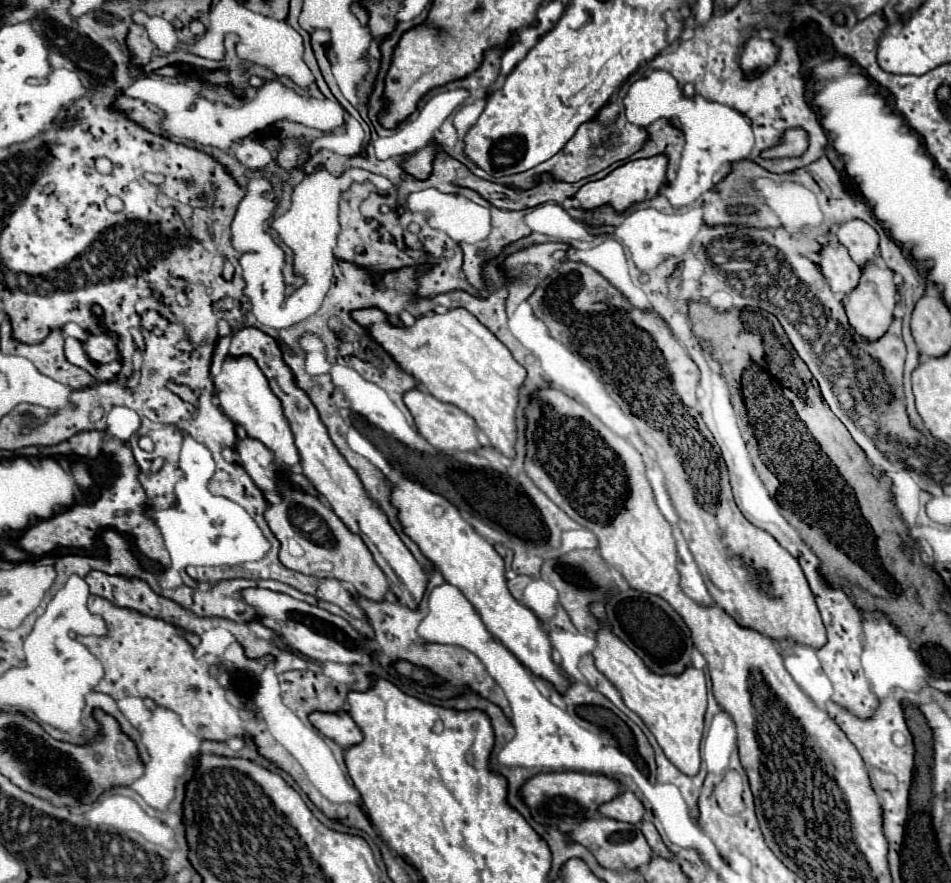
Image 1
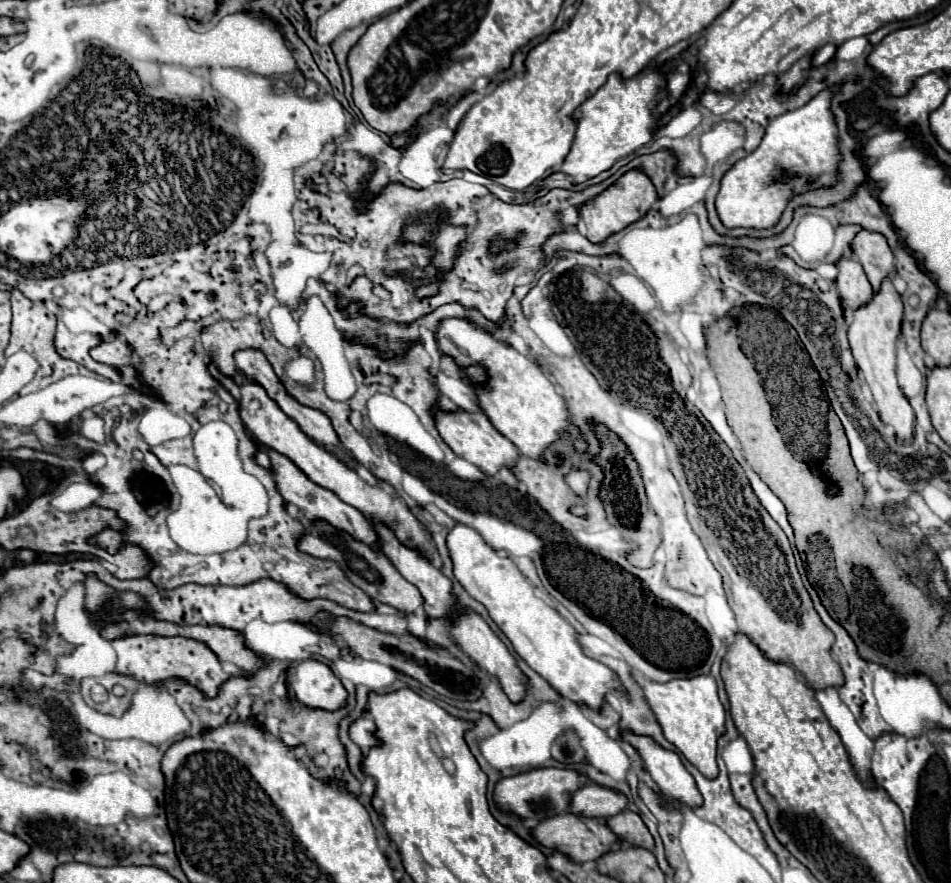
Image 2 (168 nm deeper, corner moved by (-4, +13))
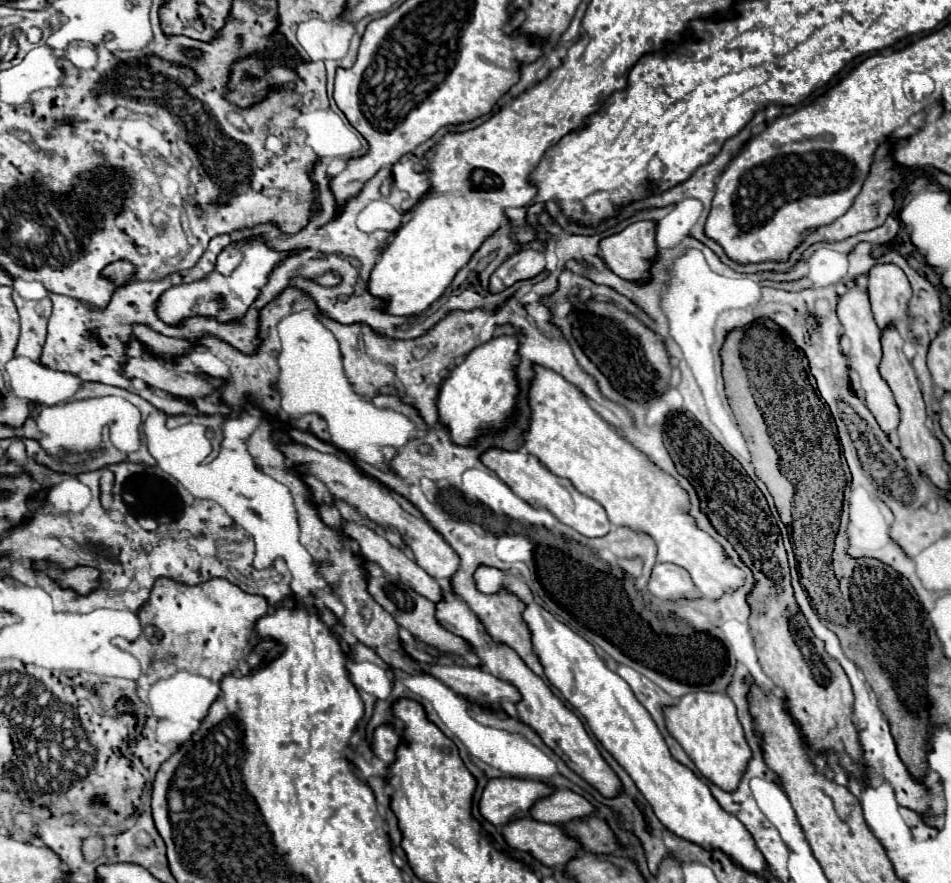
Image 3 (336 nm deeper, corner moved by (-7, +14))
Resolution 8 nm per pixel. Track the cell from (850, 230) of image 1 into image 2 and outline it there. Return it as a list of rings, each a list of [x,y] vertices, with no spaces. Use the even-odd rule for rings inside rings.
[[[862,229],[856,233],[852,241],[852,253],[862,263],[874,291],[878,289],[880,281],[888,275],[894,275],[894,255],[888,247],[888,241],[882,233]]]

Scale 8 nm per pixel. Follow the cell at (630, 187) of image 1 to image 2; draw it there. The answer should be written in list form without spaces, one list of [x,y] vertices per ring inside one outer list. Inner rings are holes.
[[[632,169],[632,171],[624,173],[618,181],[614,181],[608,189],[604,189],[600,195],[596,195],[580,205],[580,215],[578,215],[576,227],[592,243],[600,243],[610,233],[616,233],[616,231],[624,229],[626,225],[638,221],[656,203],[656,199],[658,199],[658,193],[656,193],[652,179],[642,169]]]

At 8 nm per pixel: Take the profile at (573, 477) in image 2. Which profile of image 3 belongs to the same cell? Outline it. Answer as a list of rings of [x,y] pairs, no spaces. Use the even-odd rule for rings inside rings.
[[[535,366],[529,404],[533,414],[523,448],[539,458],[555,476],[567,478],[581,494],[597,500],[607,510],[613,526],[627,526],[649,534],[657,544],[657,560],[683,566],[707,600],[719,600],[725,592],[735,592],[743,586],[745,568],[735,566],[723,546],[695,524],[689,514],[691,502],[687,490],[619,436],[589,406],[585,394],[575,384],[553,370]]]

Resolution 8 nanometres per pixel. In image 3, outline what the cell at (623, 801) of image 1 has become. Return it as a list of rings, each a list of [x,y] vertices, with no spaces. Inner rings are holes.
[[[561,788],[537,800],[529,810],[529,818],[545,824],[567,824],[569,820],[589,816],[591,812],[593,806],[583,796]]]

